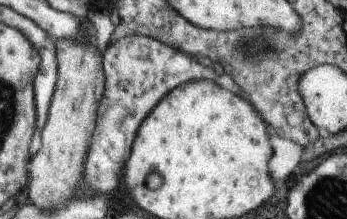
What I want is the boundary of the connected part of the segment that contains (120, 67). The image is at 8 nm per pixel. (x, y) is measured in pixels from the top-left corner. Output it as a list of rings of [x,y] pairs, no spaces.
[[[139,34],[121,38],[112,35],[105,48],[103,68],[105,90],[101,96],[100,109],[97,110],[96,129],[89,142],[91,148],[83,162],[85,186],[82,194],[86,196],[108,194],[119,184],[119,176],[125,160],[129,158],[129,150],[139,124],[165,94],[187,82],[215,82],[224,73],[222,70],[216,73],[214,67],[209,69],[190,55]]]

